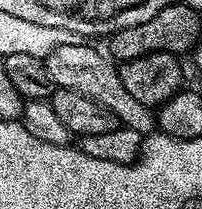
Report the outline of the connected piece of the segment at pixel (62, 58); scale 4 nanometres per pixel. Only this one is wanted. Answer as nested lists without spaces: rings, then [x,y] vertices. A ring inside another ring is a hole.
[[[76,43],[74,45],[62,45],[48,55],[45,59],[45,64],[49,71],[49,79],[52,86],[55,89],[77,91],[77,95],[85,95],[85,99],[93,99],[93,103],[101,103],[101,107],[113,111],[113,115],[119,120],[120,126],[144,135],[156,132],[157,117],[153,112],[152,106],[140,103],[121,84],[121,75],[118,68],[106,56],[103,58],[91,45],[94,44]]]

